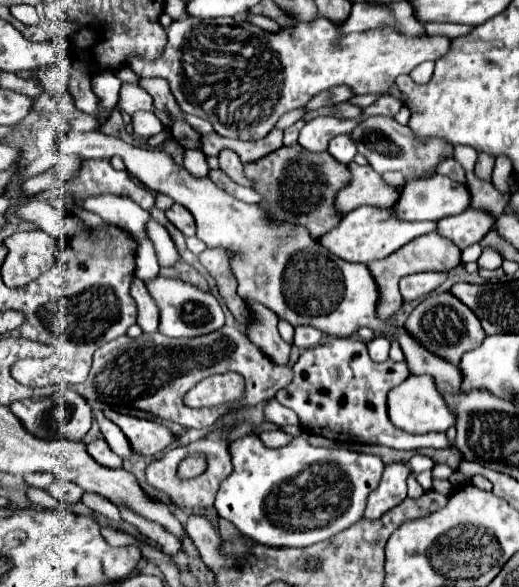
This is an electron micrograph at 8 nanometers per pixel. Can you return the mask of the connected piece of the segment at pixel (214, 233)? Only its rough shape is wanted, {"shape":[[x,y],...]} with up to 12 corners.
{"shape":[[102,132],[74,152],[120,156],[188,208],[208,248],[236,252],[238,294],[292,326],[382,334],[366,264],[268,220],[164,150]]}

